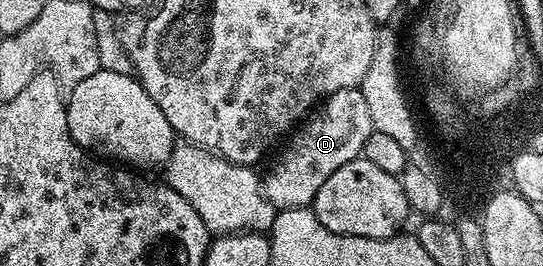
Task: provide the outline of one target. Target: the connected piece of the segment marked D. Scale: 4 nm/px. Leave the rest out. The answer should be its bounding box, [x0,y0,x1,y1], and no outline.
[263,88,373,211]

